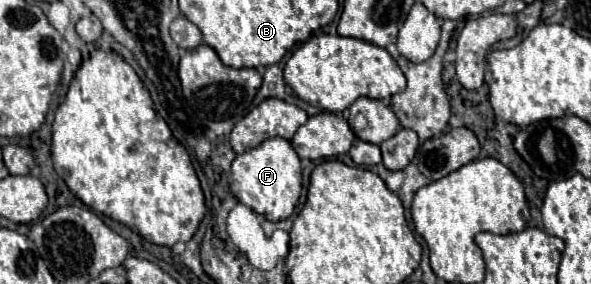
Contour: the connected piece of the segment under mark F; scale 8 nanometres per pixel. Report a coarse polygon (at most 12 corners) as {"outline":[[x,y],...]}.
{"outline":[[277,136],[239,154],[231,192],[271,222],[301,196],[301,164]]}

